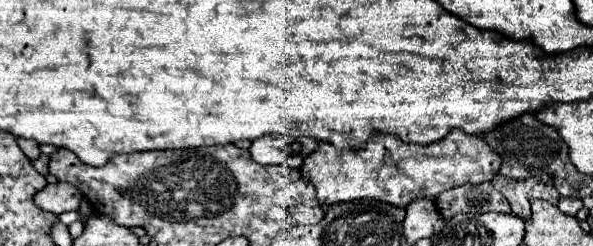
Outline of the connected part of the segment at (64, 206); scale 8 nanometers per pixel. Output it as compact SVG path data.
M55 183L55 185L47 185L43 193L39 191L35 195L35 205L55 215L61 215L65 211L77 211L81 205L81 199L83 195L79 193L79 189L67 183Z

